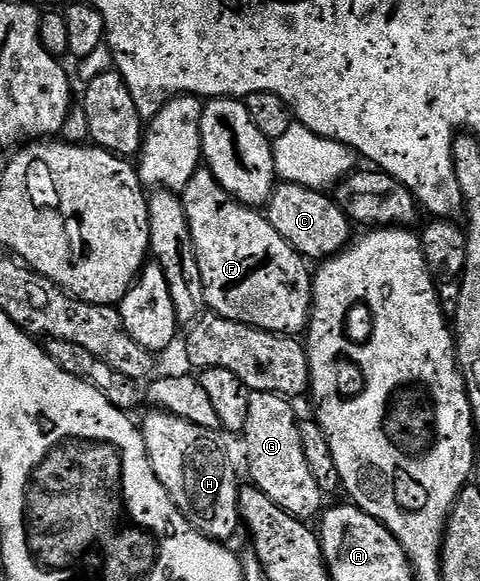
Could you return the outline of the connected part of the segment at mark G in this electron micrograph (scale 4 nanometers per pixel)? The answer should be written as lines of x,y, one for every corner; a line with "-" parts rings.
252,391
249,401
249,417
247,418
247,467
251,470
250,482
259,488
269,501
276,503
285,513
292,515
294,519
311,521
324,510
324,493
314,480
306,460
305,449
302,447
302,433
300,420
295,420
295,411
290,407
288,400
281,395
274,395
268,391

